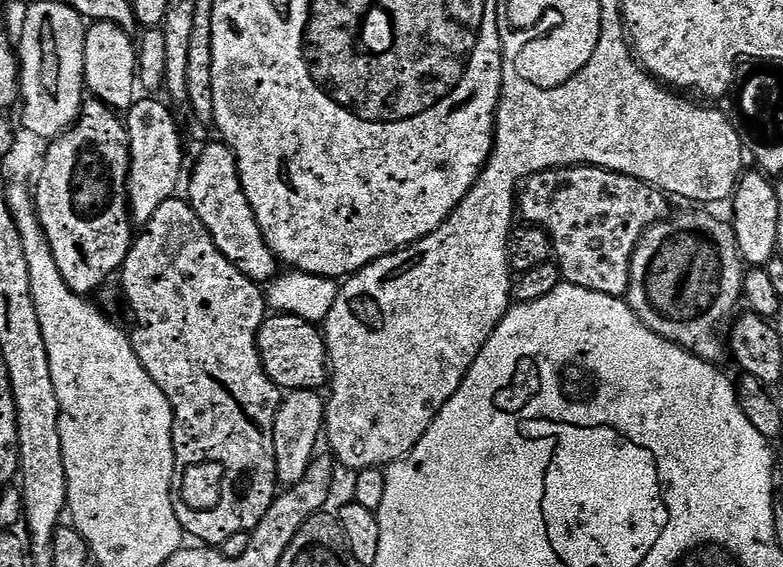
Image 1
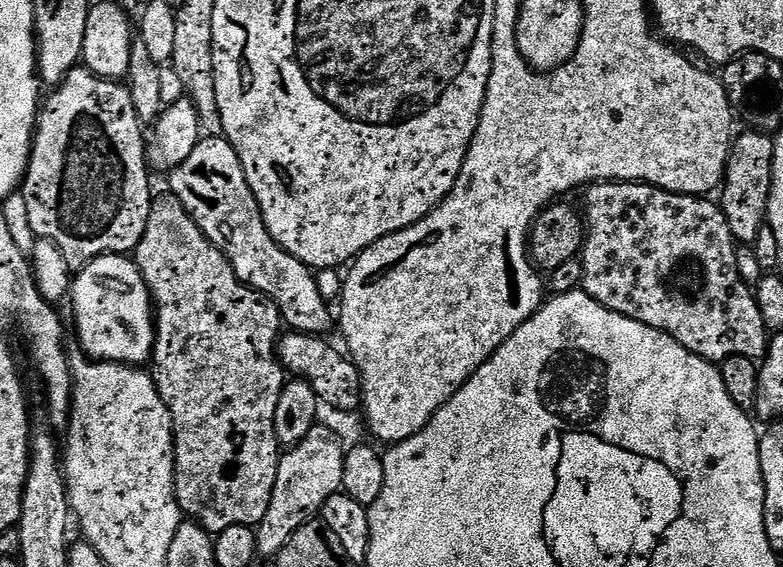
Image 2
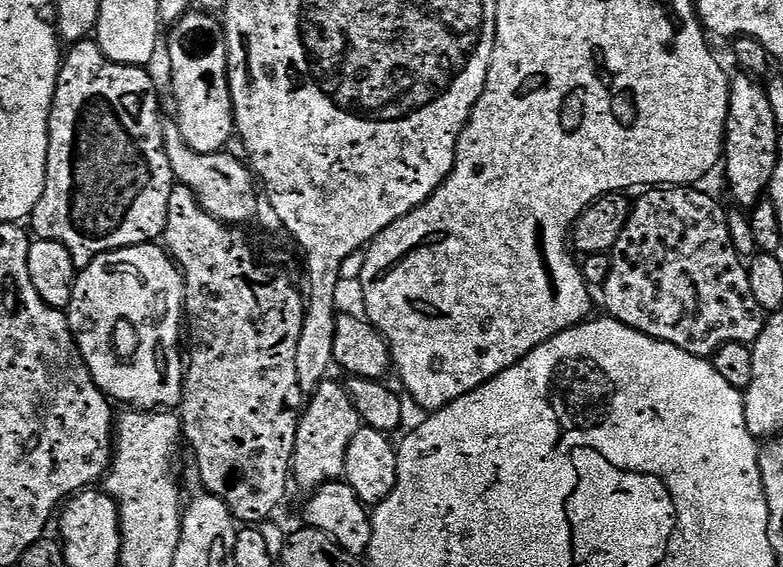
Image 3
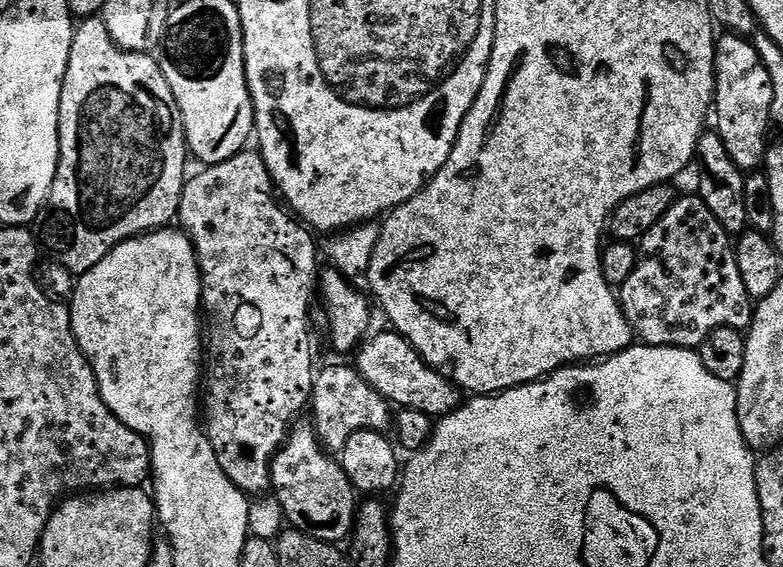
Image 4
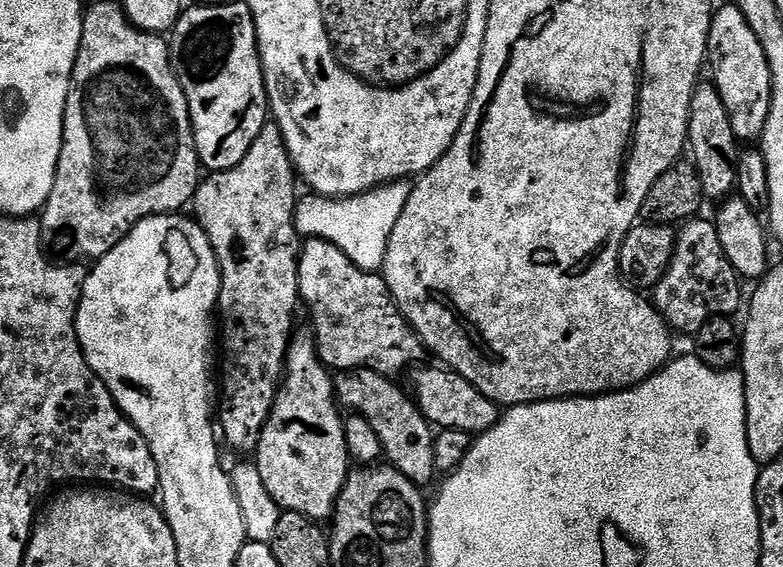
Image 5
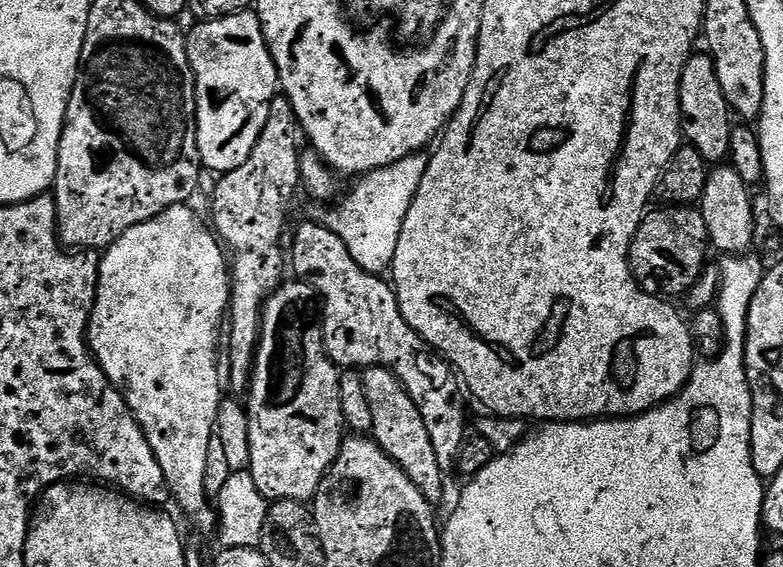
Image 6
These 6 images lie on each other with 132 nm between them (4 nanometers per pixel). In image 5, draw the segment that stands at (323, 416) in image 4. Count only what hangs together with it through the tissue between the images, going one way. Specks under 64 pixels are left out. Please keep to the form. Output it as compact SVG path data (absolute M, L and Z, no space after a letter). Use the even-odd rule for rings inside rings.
M352 368L349 372L336 372L334 376L334 385L336 388L336 399L349 413L366 418L370 426L374 426L374 434L378 434L378 442L382 442L382 450L387 463L417 486L425 486L432 480L432 476L437 475L435 466L435 446L434 428L428 423L424 415L420 413L419 406L412 399L411 395L403 387L396 385L395 379L384 376L380 372L375 372L369 368Z

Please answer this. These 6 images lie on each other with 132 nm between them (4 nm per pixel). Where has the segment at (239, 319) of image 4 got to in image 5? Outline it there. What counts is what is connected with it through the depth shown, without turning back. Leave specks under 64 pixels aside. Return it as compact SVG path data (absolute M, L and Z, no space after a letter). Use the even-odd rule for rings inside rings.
M275 122L265 124L258 134L258 138L250 146L246 158L238 162L225 172L213 172L205 175L200 181L200 186L196 190L194 197L194 219L200 225L201 230L206 234L210 246L216 255L216 261L220 267L220 303L218 305L218 328L224 331L224 401L218 404L218 428L222 433L222 440L225 445L229 444L236 452L255 453L256 443L260 440L262 430L266 426L266 418L274 406L276 391L280 388L280 377L284 375L284 359L288 356L288 343L292 340L294 323L292 324L292 311L296 304L301 303L300 287L298 286L298 262L300 261L300 245L302 238L296 232L294 217L296 214L296 202L298 199L298 177L296 169L292 167L292 159L288 157L288 151L284 145L284 139L280 133L280 128Z

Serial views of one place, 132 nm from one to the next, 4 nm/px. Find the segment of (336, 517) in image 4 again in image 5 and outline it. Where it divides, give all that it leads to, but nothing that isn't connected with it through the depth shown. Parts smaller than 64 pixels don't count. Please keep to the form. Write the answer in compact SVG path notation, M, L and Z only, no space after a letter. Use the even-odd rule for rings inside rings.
M311 323L297 327L288 343L288 356L284 359L284 375L280 377L280 388L276 391L274 406L266 418L259 442L256 443L254 463L262 476L262 483L270 498L283 511L297 512L317 522L328 522L336 511L336 499L350 471L350 457L346 446L344 420L336 399L334 376L325 368L316 353L316 334Z

